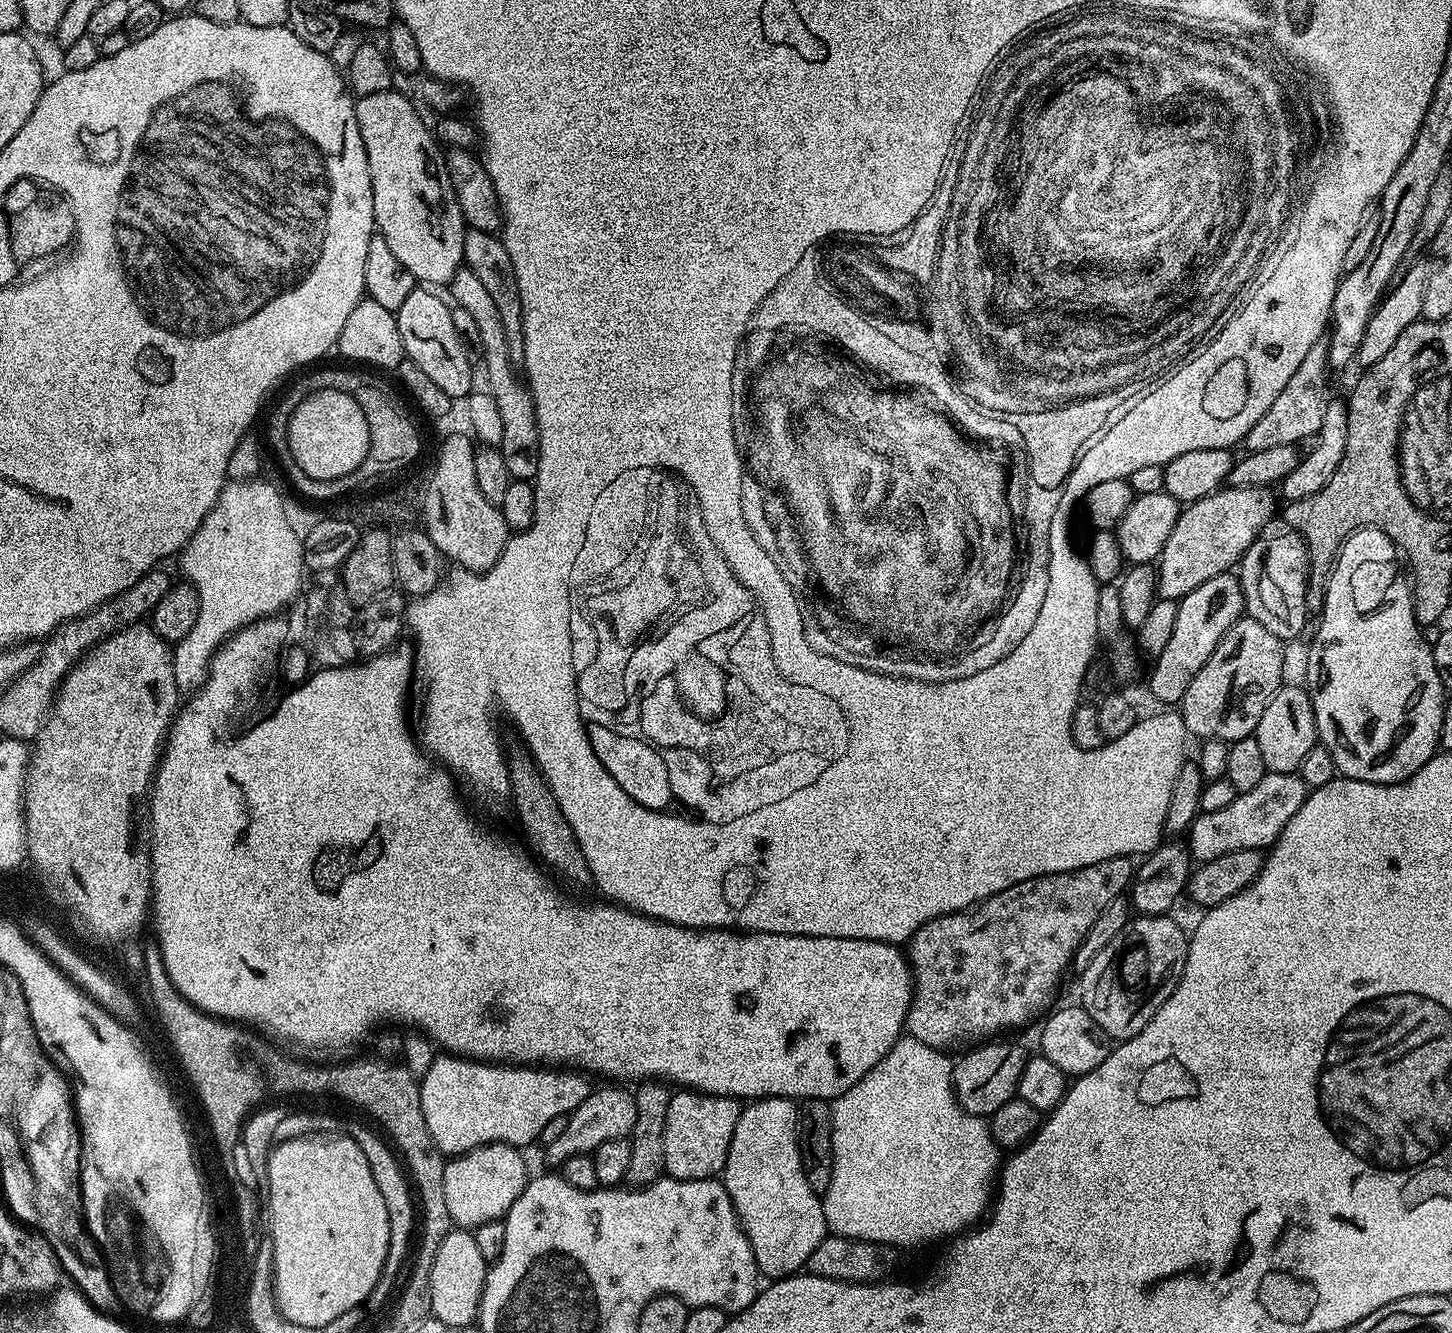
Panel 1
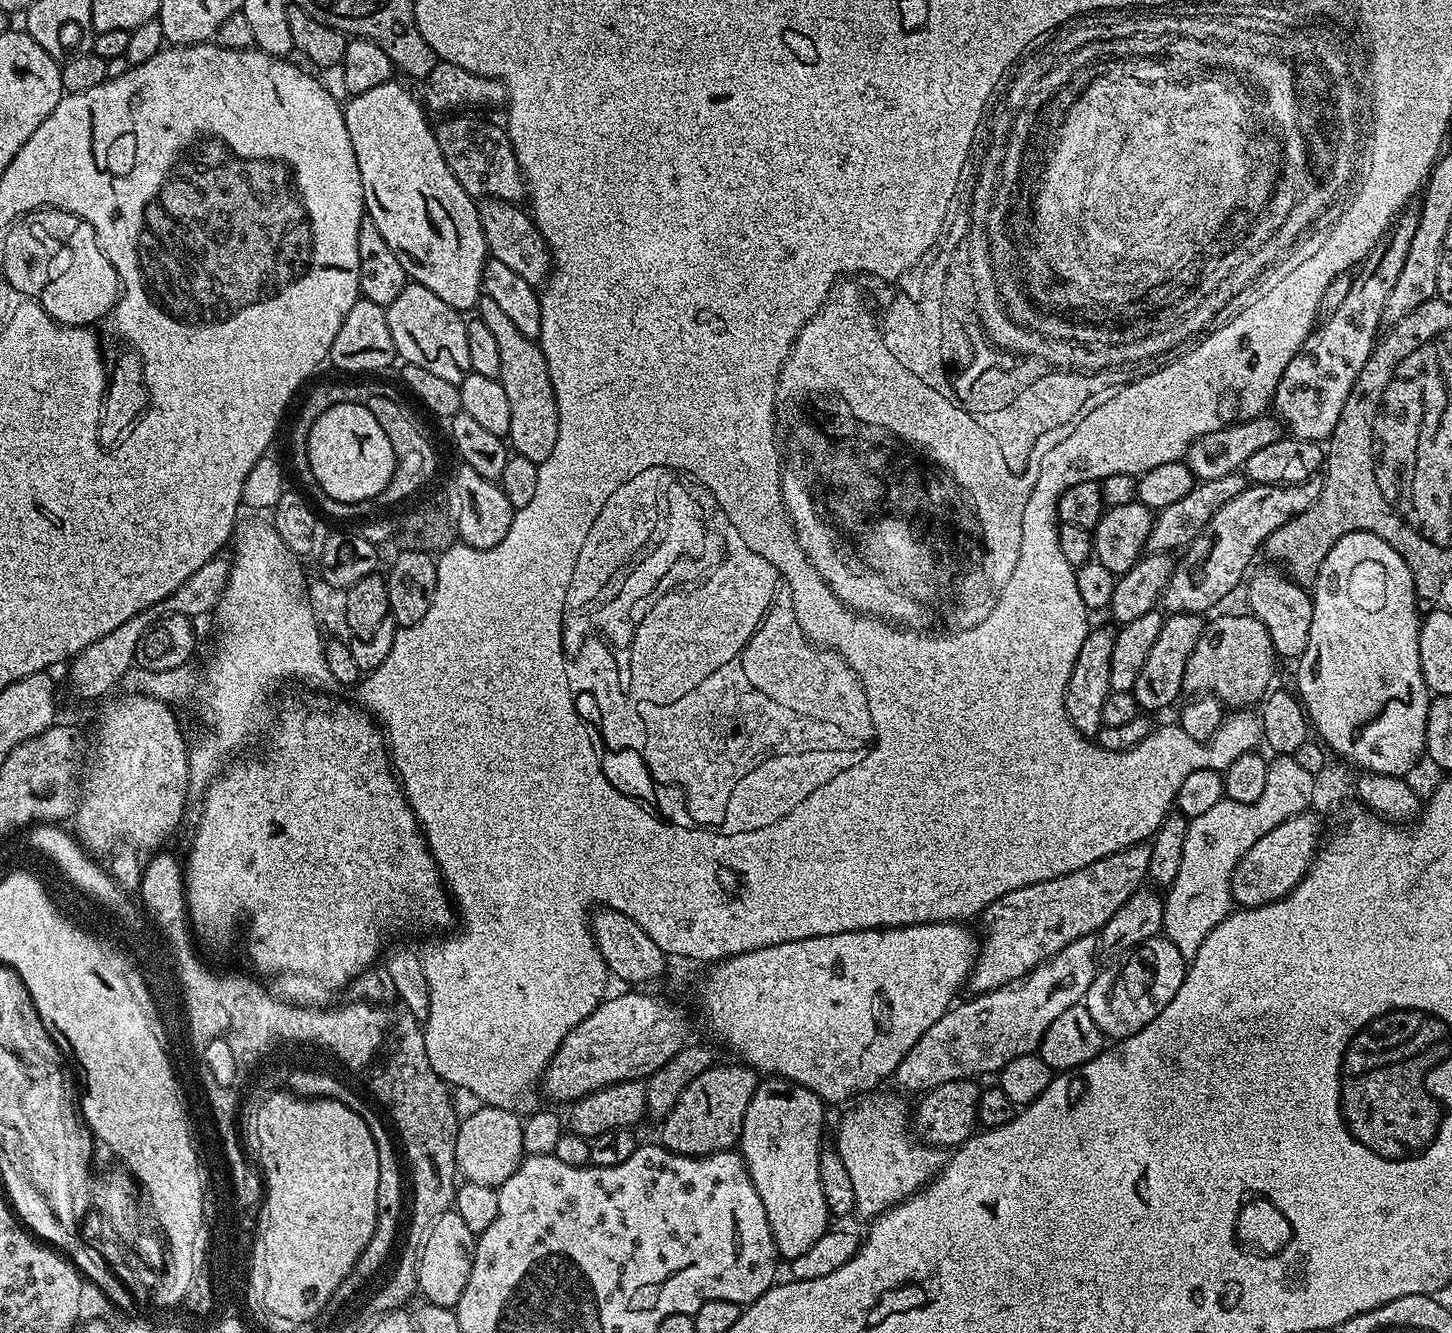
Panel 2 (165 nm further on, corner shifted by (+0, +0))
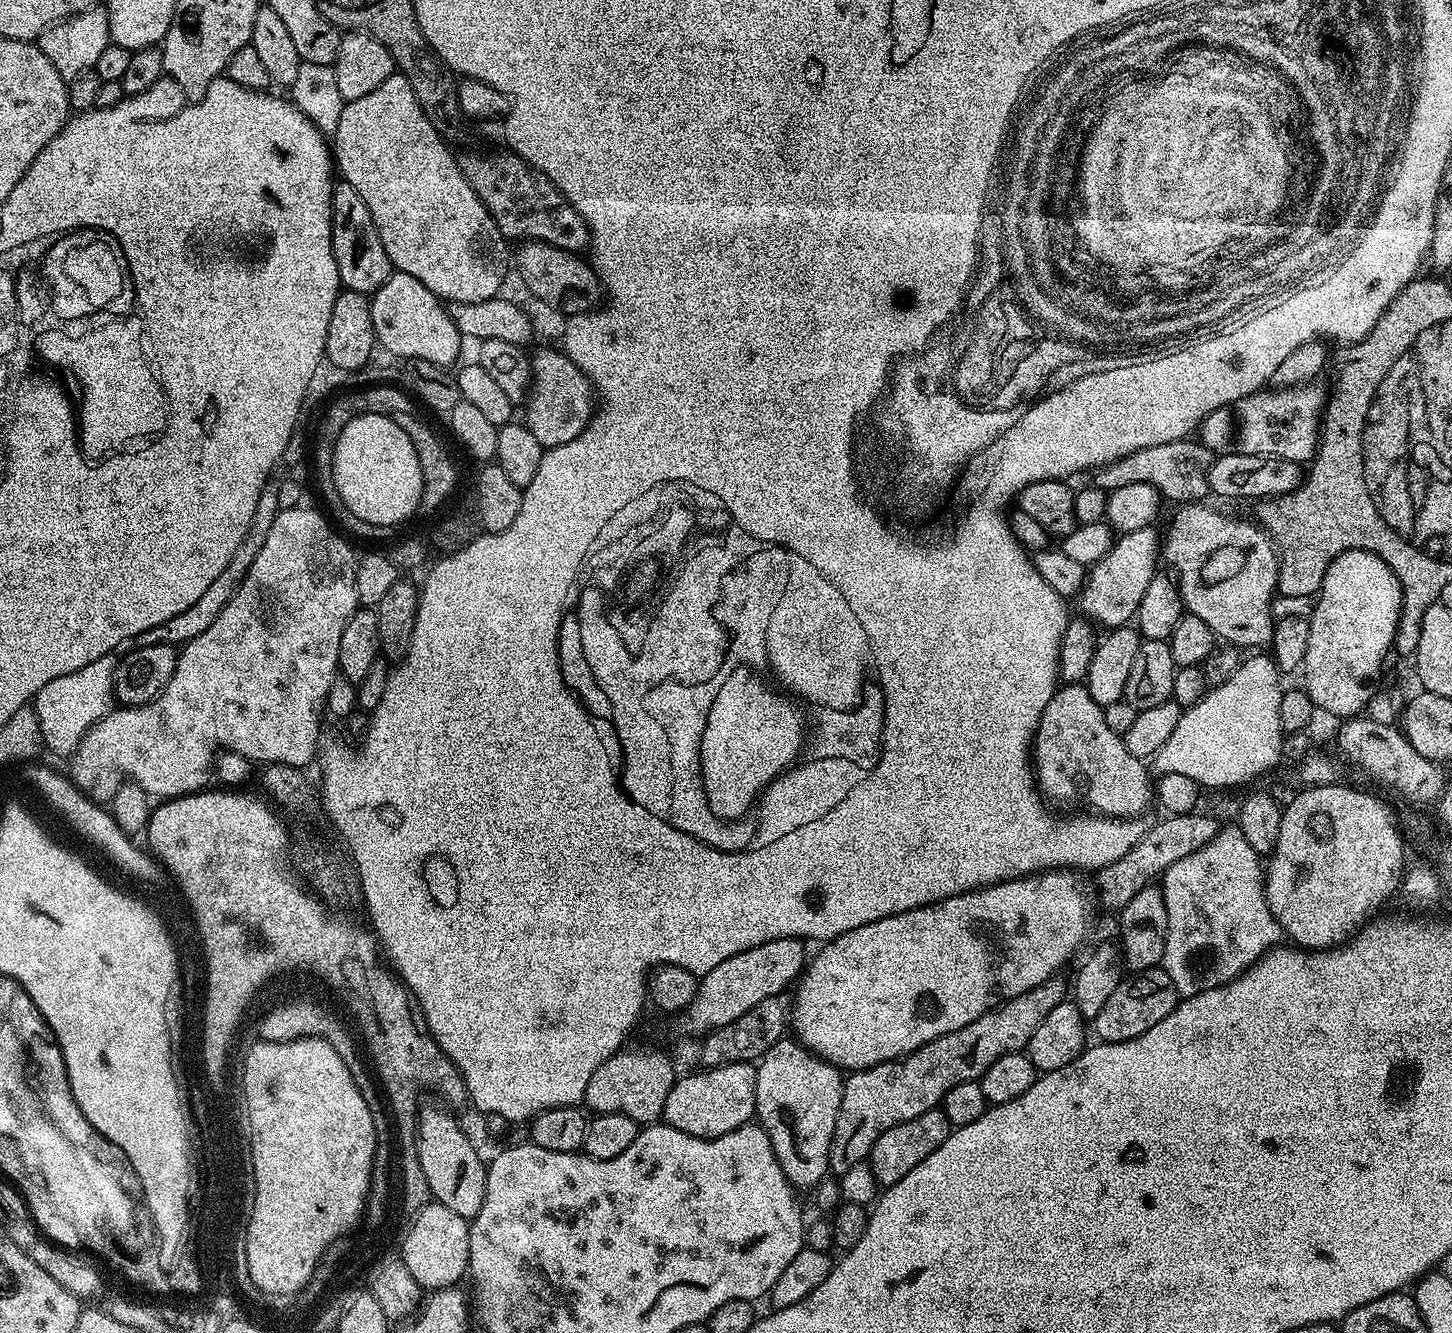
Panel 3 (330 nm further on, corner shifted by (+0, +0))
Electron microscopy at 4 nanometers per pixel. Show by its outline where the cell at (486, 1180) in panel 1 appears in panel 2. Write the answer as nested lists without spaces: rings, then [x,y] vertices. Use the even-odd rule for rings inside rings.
[[[481,1105],[460,1123],[458,1138],[455,1139],[455,1162],[457,1173],[467,1182],[499,1188],[504,1184],[525,1156],[523,1146],[523,1121],[512,1111],[492,1105]]]

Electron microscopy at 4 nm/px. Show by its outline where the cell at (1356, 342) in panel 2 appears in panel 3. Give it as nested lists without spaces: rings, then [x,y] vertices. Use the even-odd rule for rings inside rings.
[[[1309,382],[1297,388],[1268,391],[1251,392],[1232,404],[1206,414],[1198,429],[1200,443],[1209,452],[1221,456],[1254,454],[1307,465],[1316,455],[1316,445],[1320,443],[1320,426],[1326,403],[1325,385],[1323,388],[1320,382]]]

